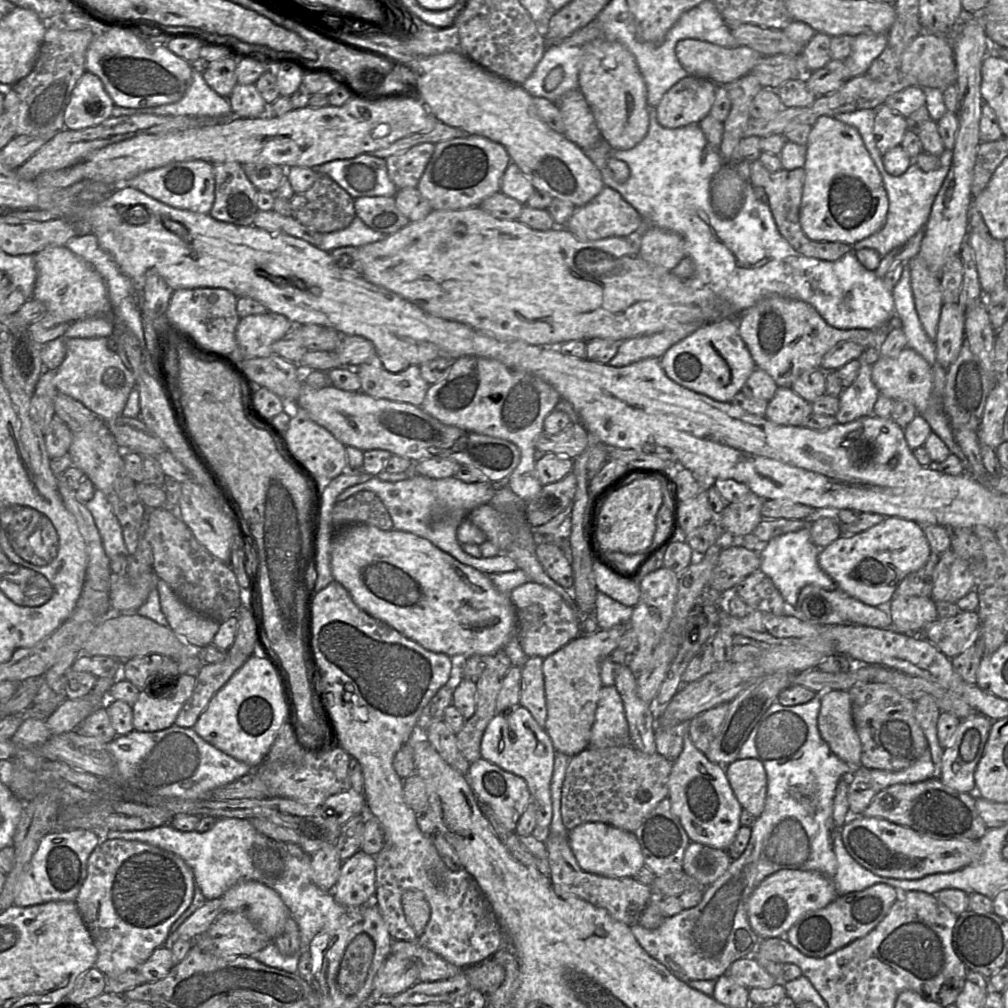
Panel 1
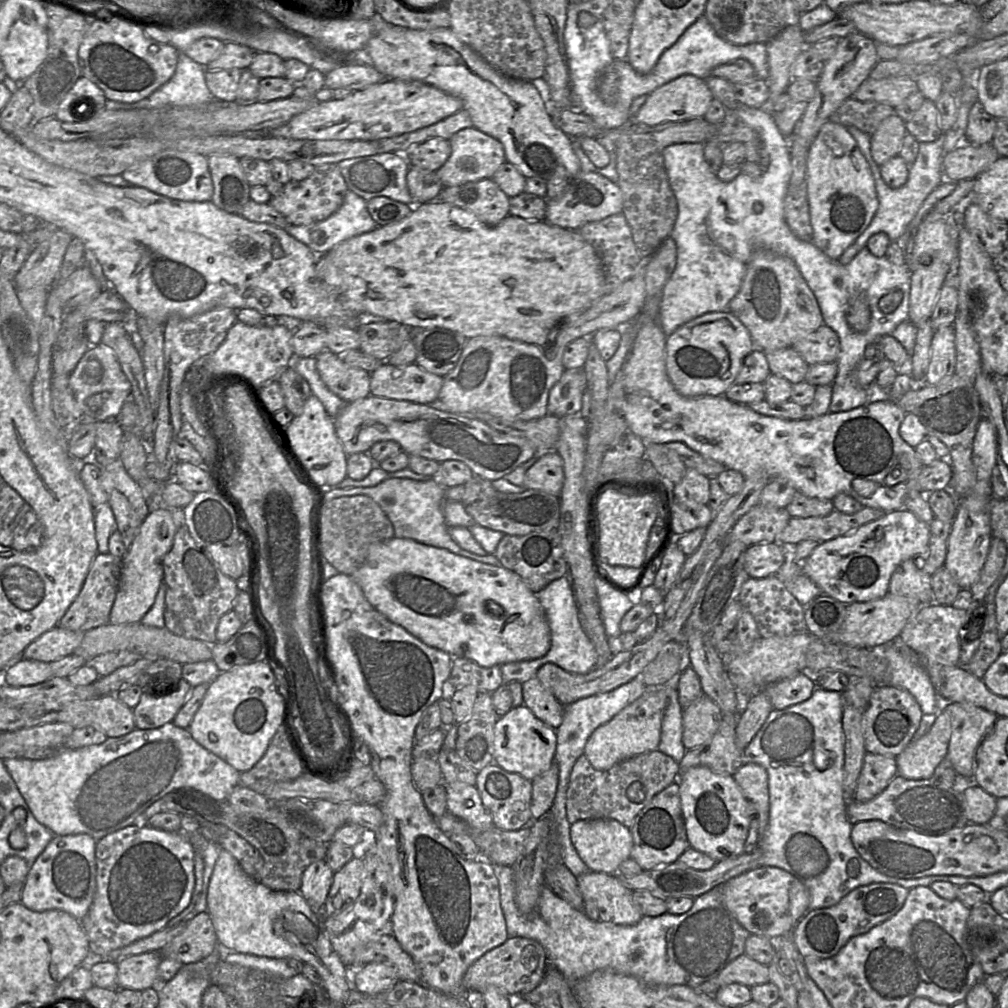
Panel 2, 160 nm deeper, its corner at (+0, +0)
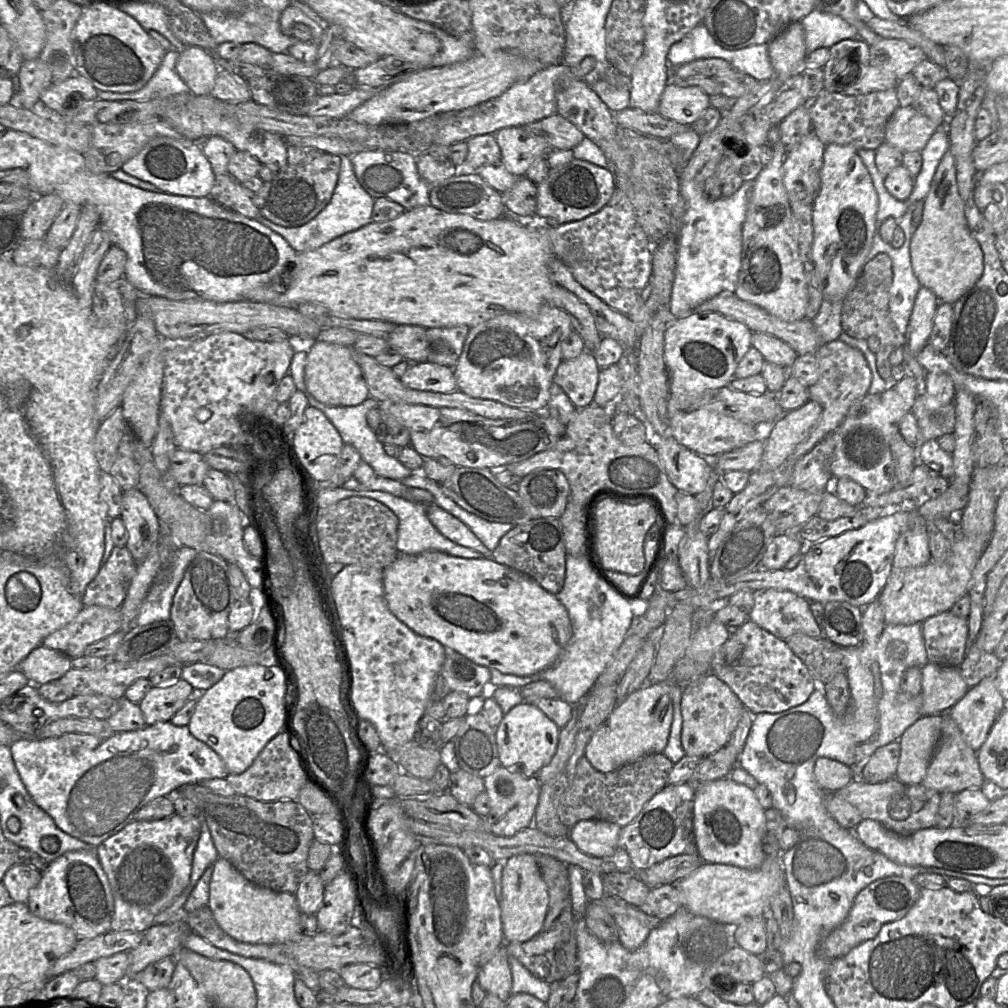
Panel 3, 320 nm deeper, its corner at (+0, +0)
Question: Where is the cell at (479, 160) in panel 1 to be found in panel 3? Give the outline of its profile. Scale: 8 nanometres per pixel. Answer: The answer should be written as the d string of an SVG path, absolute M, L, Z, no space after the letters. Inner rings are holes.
M484 134L469 138L468 153L465 161L459 167L459 173L477 174L477 170L485 165L501 160L501 151L494 134Z

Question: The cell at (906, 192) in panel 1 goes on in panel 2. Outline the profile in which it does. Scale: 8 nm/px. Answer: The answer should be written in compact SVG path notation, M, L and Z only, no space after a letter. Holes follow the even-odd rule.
M945 133L933 142L919 143L919 151L916 160L909 166L907 182L900 188L893 189L883 180L880 169L875 162L868 162L875 180L875 188L878 196L878 210L867 229L852 243L841 255L841 264L848 264L853 258L866 247L868 240L879 232L885 232L891 241L901 240L906 233L910 222L917 214L920 206L946 178L942 172L942 160L944 152Z

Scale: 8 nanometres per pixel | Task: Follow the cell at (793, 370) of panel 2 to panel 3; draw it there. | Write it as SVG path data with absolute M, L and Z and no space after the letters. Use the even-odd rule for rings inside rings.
M753 332L752 347L756 348L765 361L789 369L798 354L784 341L762 332Z

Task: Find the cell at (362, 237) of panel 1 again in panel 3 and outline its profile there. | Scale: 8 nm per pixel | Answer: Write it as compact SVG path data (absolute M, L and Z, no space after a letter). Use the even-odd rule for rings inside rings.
M340 157L339 178L332 198L326 207L311 221L299 227L283 227L268 221L264 217L261 218L261 224L283 237L297 253L315 250L339 236L358 230L372 222L375 199L359 184L354 173L351 157Z

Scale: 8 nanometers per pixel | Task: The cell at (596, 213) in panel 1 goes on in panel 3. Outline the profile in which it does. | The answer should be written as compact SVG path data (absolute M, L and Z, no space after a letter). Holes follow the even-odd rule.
M572 159L569 163L549 169L546 178L537 186L536 215L548 227L582 220L600 211L611 199L616 180L613 173L588 161Z

